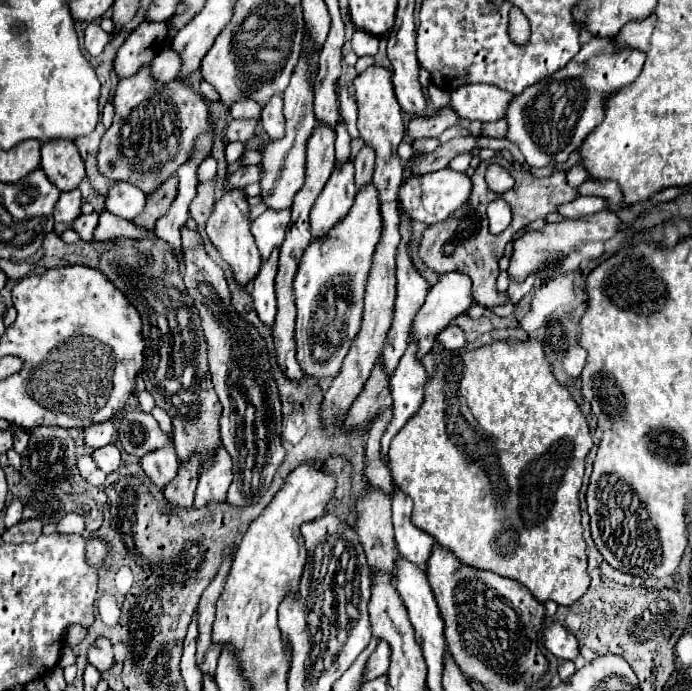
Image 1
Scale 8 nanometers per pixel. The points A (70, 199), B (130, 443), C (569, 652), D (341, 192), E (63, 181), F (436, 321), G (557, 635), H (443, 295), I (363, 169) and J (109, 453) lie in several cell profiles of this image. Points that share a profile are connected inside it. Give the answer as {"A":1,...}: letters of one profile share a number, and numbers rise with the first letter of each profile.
{"A":1,"B":2,"C":3,"D":4,"E":5,"F":6,"G":3,"H":6,"I":7,"J":8}

